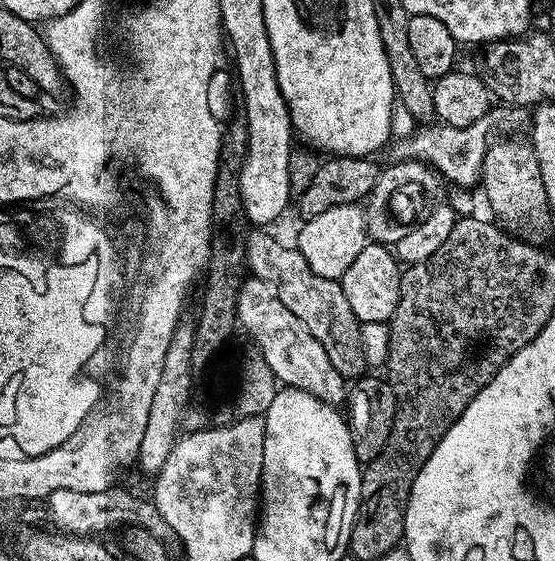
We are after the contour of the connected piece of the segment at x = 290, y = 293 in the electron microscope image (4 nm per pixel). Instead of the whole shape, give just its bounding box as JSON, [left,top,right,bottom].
[245,228,367,380]

